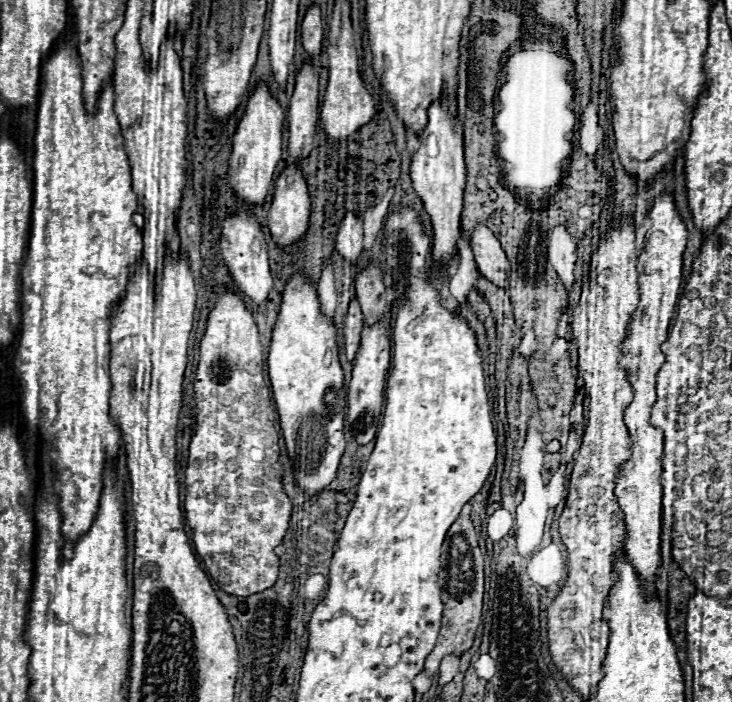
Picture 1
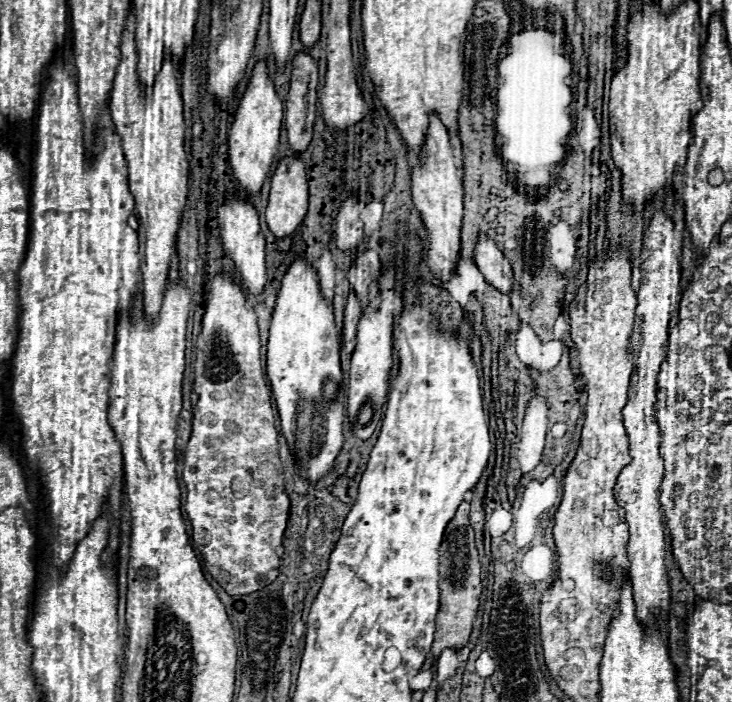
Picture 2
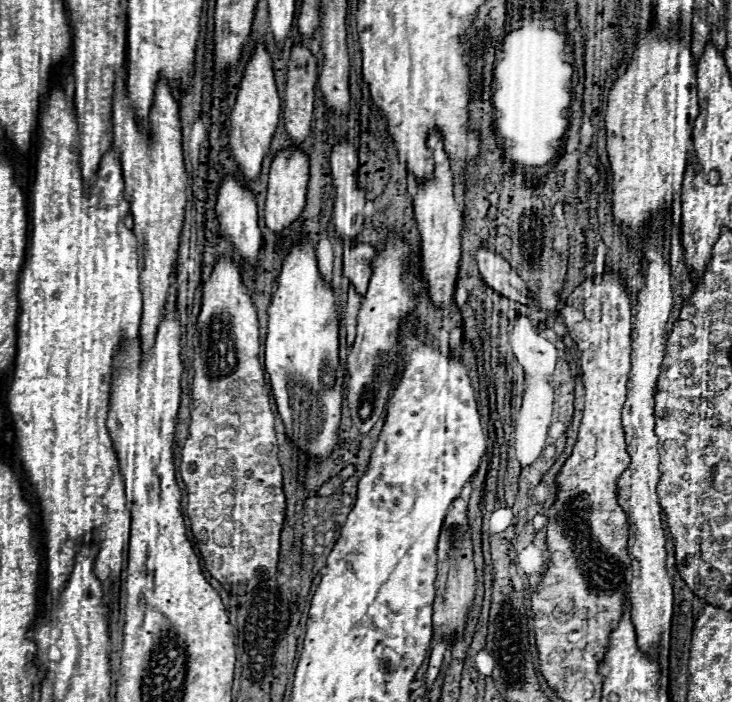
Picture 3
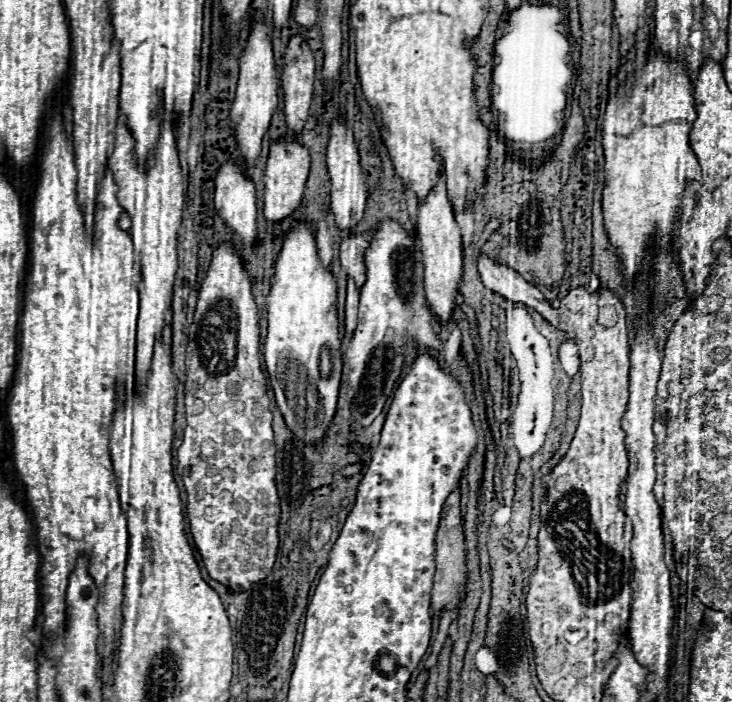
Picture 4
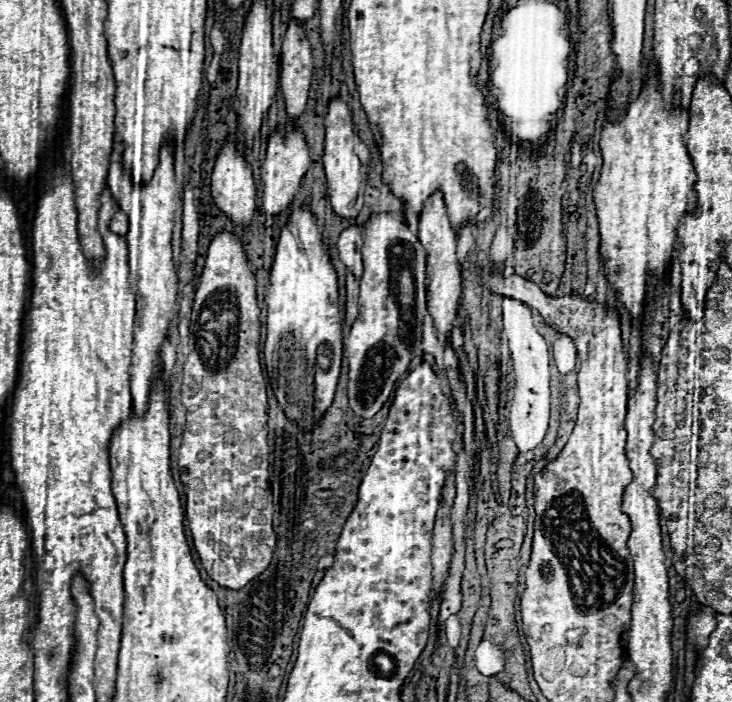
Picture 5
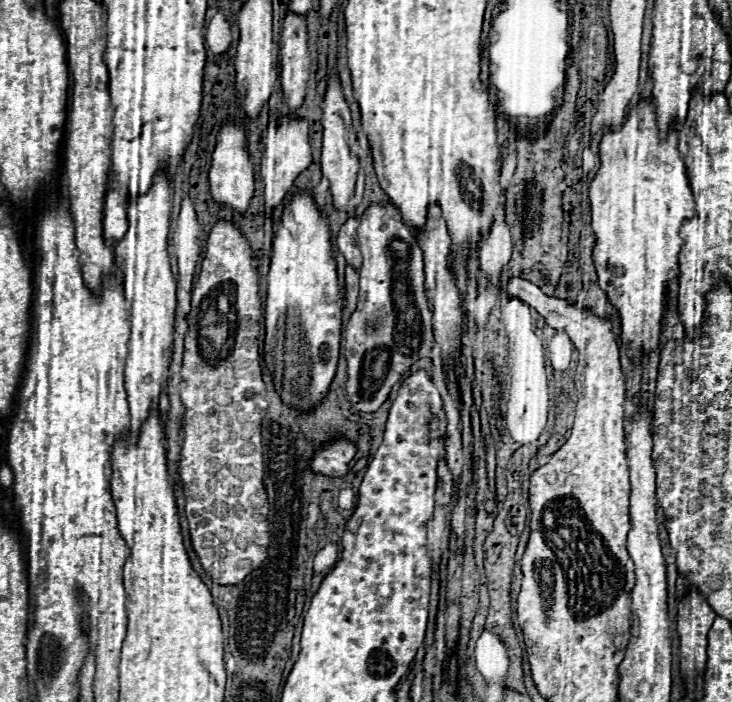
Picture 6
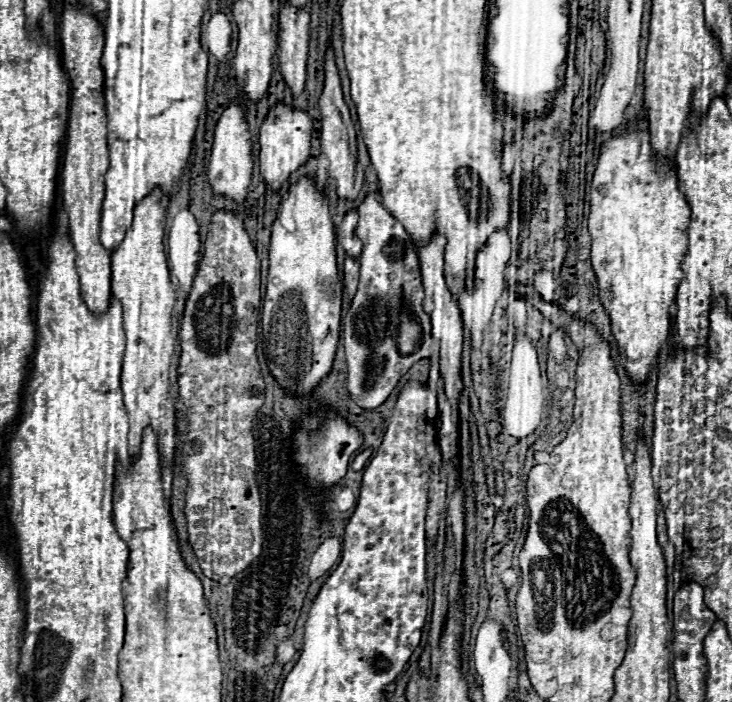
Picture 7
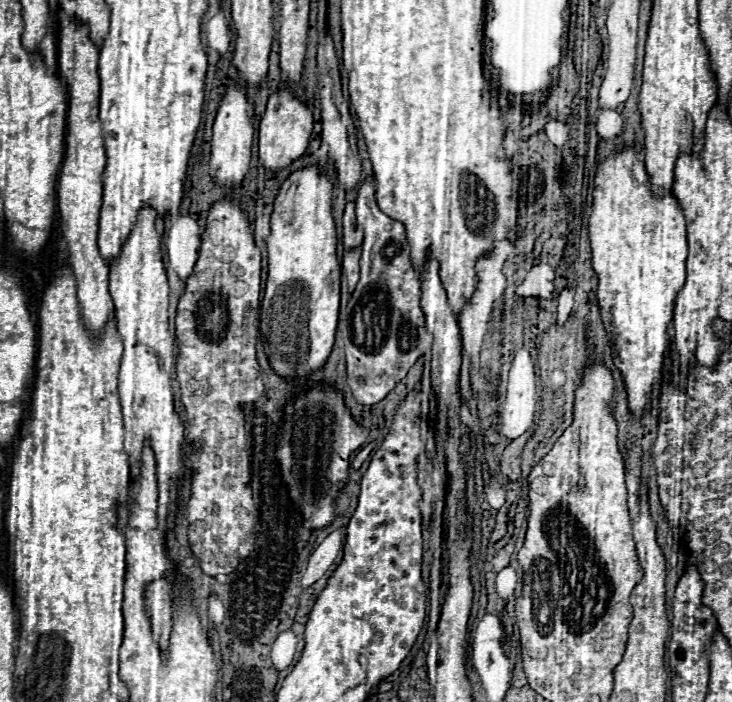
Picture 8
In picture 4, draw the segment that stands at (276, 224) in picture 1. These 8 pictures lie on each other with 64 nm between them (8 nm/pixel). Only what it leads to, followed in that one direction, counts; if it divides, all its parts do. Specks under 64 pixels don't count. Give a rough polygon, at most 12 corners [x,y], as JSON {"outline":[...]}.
{"outline":[[292,140],[270,146],[264,216],[276,224],[298,210],[310,156]]}

